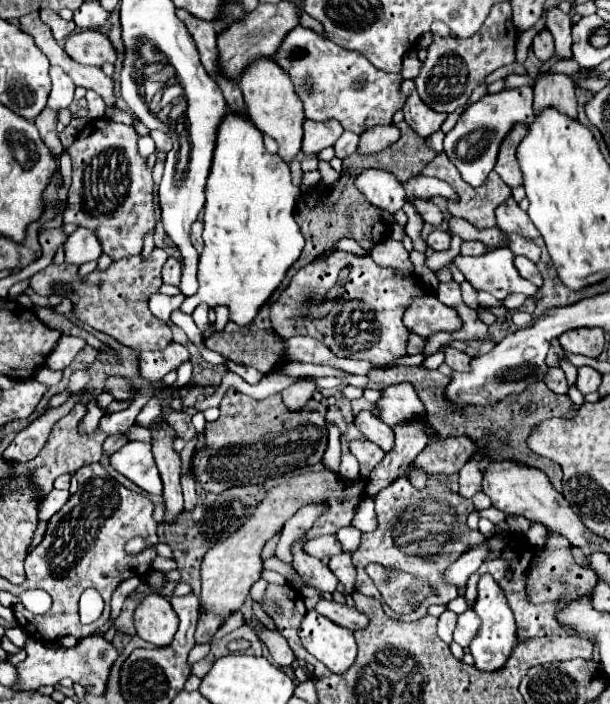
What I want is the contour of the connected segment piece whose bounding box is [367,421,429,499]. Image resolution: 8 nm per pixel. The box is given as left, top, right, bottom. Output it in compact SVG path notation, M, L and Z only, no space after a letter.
M413 421L401 427L395 427L395 447L385 459L371 471L369 483L367 483L367 495L375 499L375 495L389 487L395 479L403 477L407 473L407 467L415 461L415 457L425 449L427 435L425 435L425 423Z

